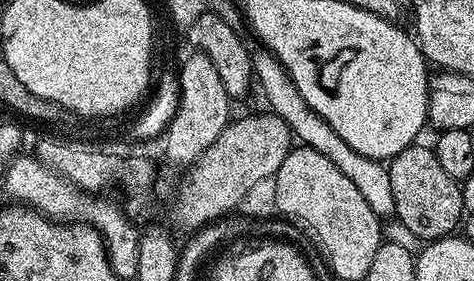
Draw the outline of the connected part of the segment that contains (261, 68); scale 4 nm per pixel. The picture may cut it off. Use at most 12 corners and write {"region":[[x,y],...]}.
{"region":[[262,47],[253,77],[270,112],[329,158],[378,217],[395,212],[388,166],[357,155]]}

